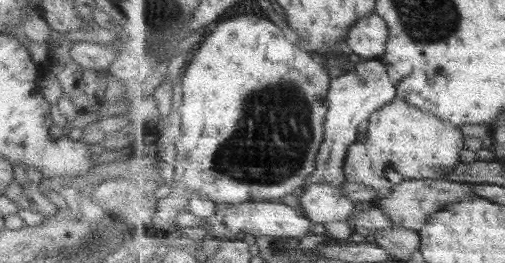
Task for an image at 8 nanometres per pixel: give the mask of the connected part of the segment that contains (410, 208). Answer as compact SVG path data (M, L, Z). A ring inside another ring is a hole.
M448 179L405 180L395 187L395 191L389 199L378 203L396 226L409 228L420 232L428 226L434 214L444 211L452 203L477 199L478 195L473 191L473 185L460 184Z

